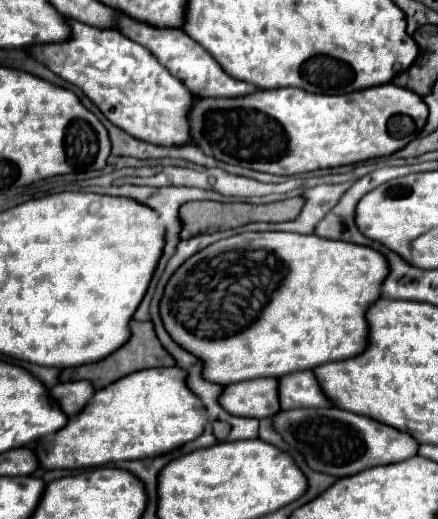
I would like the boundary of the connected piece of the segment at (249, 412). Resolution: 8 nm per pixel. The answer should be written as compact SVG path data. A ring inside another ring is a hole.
M255 378L255 380L243 380L239 384L229 384L223 388L219 404L235 416L269 418L275 412L279 412L277 380Z

